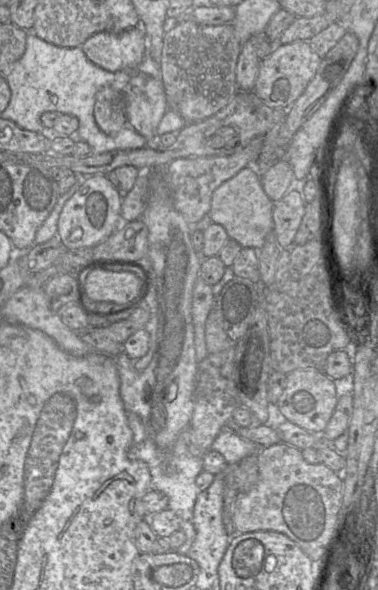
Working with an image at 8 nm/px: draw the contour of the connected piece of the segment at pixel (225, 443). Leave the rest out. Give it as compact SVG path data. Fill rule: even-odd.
M224 427L211 445L211 450L221 453L227 464L237 464L250 455L258 455L263 447Z

